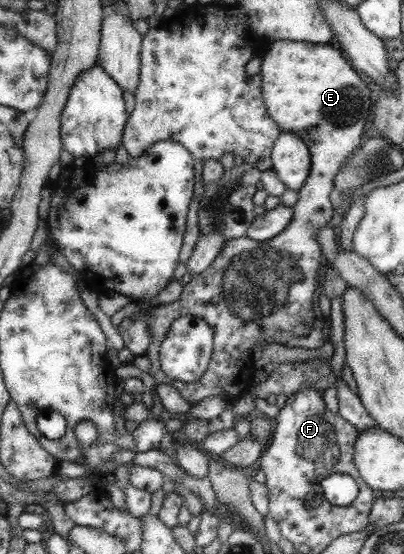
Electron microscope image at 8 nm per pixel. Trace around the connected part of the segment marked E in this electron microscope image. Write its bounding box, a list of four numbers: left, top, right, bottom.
[143,40,370,406]

